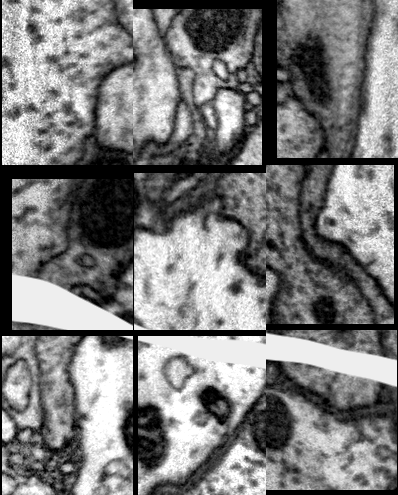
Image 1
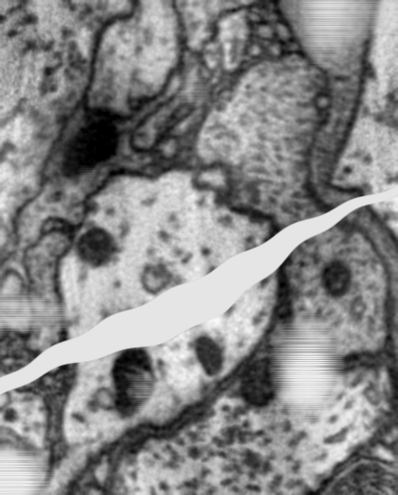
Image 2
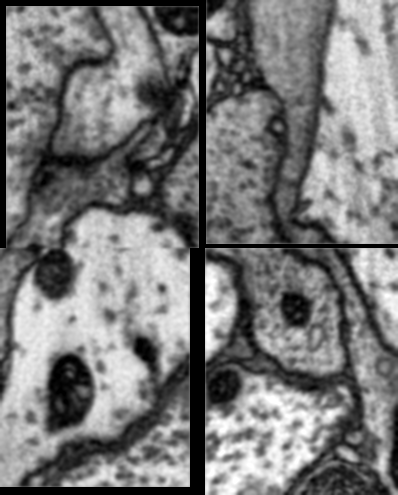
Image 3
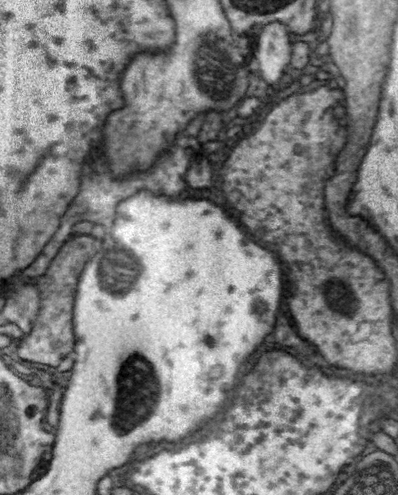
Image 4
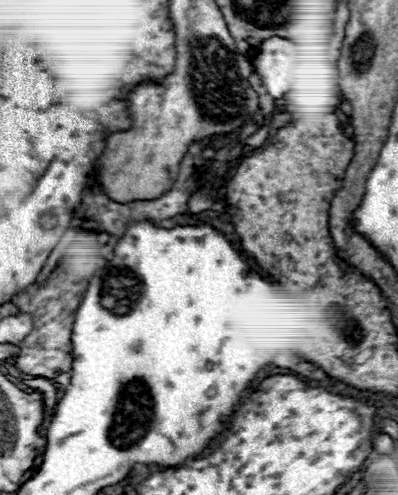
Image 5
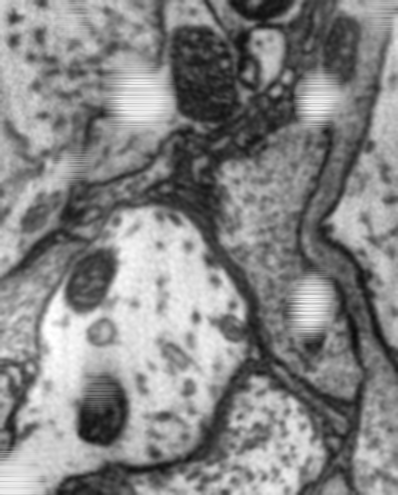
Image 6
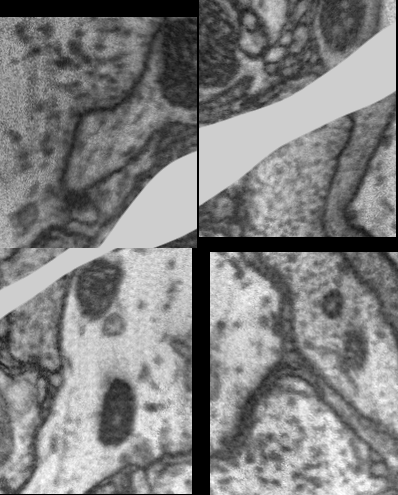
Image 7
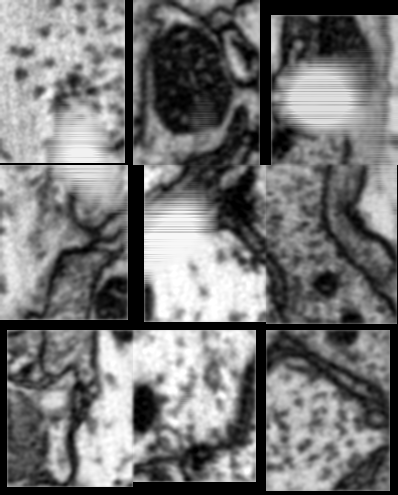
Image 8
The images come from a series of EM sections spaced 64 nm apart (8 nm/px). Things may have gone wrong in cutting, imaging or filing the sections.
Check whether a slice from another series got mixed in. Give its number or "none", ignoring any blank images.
none

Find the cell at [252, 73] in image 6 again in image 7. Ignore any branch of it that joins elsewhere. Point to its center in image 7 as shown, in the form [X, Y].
[252, 40]

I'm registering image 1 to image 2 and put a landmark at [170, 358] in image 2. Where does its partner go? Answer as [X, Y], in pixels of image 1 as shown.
[181, 416]

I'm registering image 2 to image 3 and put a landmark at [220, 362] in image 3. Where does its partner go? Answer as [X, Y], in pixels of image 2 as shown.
[258, 357]

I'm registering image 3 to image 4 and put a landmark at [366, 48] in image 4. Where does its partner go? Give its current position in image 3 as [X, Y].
[297, 55]

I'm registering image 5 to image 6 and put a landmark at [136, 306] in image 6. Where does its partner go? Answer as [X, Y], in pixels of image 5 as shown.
[168, 326]

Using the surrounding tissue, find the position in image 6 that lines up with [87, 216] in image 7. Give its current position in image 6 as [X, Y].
[95, 216]

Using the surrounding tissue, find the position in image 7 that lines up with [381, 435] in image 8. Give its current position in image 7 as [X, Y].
[377, 483]

